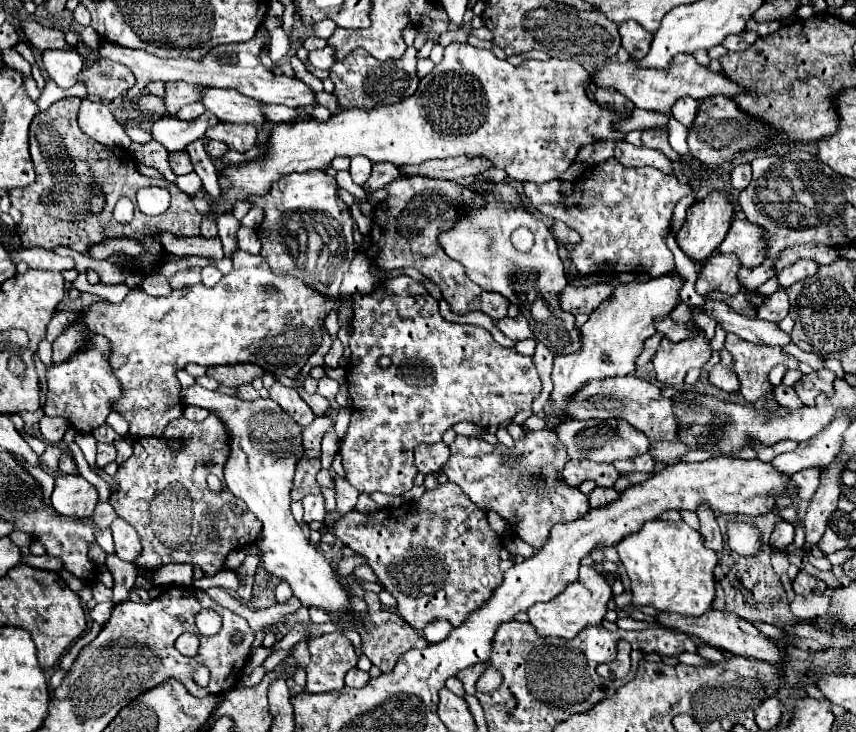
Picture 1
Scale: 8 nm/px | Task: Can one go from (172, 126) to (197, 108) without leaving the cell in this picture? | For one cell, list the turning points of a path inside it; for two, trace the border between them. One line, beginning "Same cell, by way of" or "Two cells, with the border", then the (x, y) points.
Two cells, with the border (176, 116), (178, 117), (178, 119), (192, 121), (192, 119), (200, 118), (200, 115), (203, 115), (207, 110)

